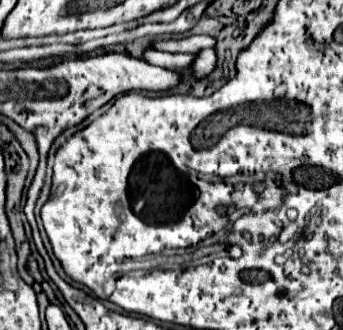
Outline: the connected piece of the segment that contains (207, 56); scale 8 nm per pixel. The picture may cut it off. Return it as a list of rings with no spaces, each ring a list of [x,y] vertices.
[[[206,48],[206,50],[200,50],[198,52],[198,58],[192,62],[192,68],[194,68],[194,74],[198,78],[210,74],[214,68],[216,68],[216,52],[212,48]]]

